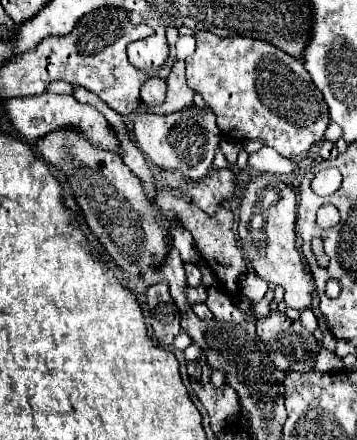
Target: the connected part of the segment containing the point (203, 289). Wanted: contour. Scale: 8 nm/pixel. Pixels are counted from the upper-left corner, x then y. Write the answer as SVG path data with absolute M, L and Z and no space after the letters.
M199 284L197 288L187 290L187 300L189 300L189 304L205 302L205 300L207 300L207 286L205 286L205 284Z

